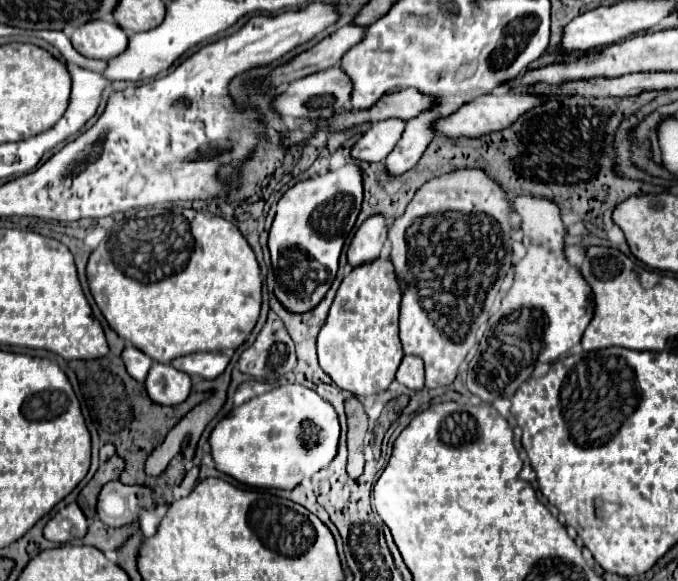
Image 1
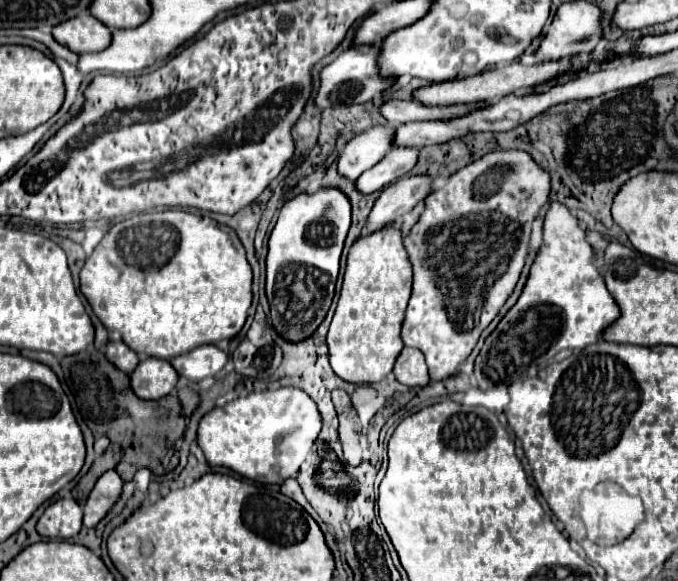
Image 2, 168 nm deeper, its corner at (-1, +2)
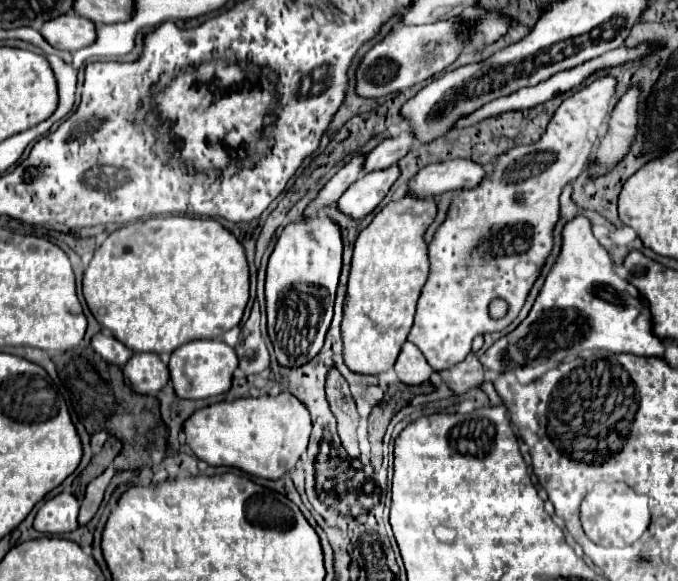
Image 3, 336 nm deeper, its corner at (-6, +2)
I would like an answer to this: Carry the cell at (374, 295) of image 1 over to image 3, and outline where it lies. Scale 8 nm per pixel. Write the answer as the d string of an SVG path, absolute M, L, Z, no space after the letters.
M404 193L400 199L390 201L372 223L358 235L352 257L352 271L348 281L348 293L344 299L344 319L342 319L342 339L344 339L344 361L346 365L364 375L378 375L388 371L398 357L406 335L410 333L416 301L420 291L428 279L430 261L428 261L428 245L424 241L426 229L432 225L438 213L438 205L434 199L414 199L414 195Z

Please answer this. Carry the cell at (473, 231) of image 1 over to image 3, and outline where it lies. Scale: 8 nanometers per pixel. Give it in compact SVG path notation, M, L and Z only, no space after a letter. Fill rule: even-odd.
M610 75L600 77L594 83L572 93L556 109L540 141L524 147L512 147L510 151L502 153L496 157L492 171L478 187L460 191L452 199L446 221L440 225L430 243L430 275L418 299L416 319L408 335L408 341L412 341L422 351L434 371L444 371L462 361L470 353L472 339L476 335L504 331L518 317L534 281L542 273L546 257L554 247L552 231L560 217L558 197L564 185L582 173L592 153L592 145L598 141L604 117L610 113L610 101L614 93L616 79ZM496 297L506 299L510 305L510 311L502 321L492 321L488 317L488 303Z

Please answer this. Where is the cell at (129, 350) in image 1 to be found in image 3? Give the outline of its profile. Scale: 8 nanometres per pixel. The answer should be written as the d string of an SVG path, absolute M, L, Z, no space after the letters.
M100 331L92 337L92 349L106 361L116 367L124 367L126 361L130 359L130 351L126 345L122 345L116 337L112 337L108 331Z

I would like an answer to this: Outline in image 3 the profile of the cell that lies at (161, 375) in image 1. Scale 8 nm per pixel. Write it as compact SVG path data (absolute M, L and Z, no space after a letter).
M134 353L122 373L126 385L140 395L156 395L170 379L168 367L156 353Z

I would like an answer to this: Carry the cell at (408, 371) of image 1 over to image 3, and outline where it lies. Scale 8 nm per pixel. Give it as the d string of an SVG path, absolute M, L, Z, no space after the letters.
M406 341L402 345L402 351L394 363L394 371L396 371L398 379L406 385L420 385L420 383L428 381L430 375L434 373L434 369L428 365L428 361L420 353L420 349L410 341Z

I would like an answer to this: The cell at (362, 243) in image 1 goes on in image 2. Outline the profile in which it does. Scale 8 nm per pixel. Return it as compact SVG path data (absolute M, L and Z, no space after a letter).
M415 175L415 177L403 177L397 183L383 189L379 199L375 201L369 219L367 219L367 231L375 233L383 227L389 227L395 219L403 217L407 211L411 211L423 197L427 197L431 185L431 177L427 175Z

